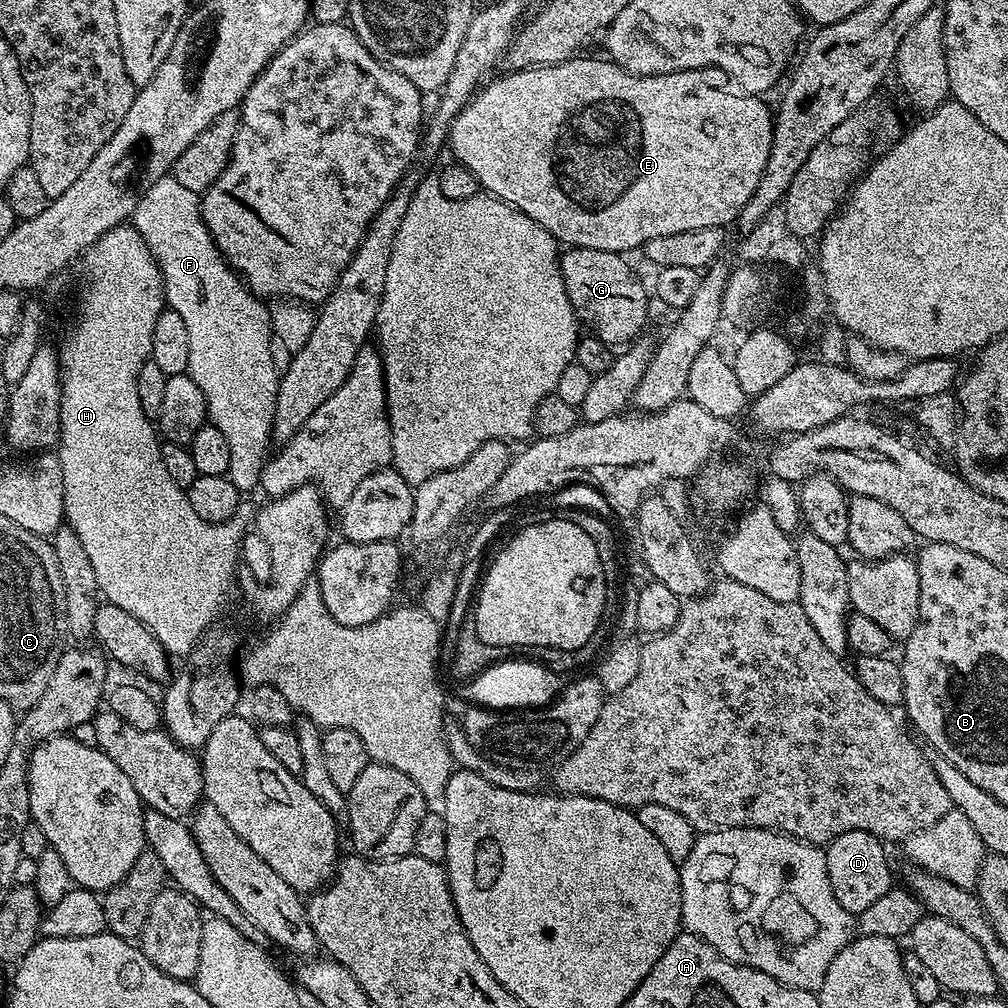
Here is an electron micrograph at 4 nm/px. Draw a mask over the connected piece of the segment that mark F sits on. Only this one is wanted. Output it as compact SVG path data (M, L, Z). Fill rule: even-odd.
M170 174L163 176L142 193L138 206L132 211L130 223L138 230L150 254L155 256L160 266L167 307L173 308L186 326L186 334L190 338L187 375L191 376L198 390L202 390L208 407L208 420L218 430L222 430L230 446L230 470L227 478L234 482L239 492L248 494L251 488L255 489L260 483L260 472L269 455L268 444L273 443L274 406L276 391L280 385L274 358L270 358L270 342L273 337L269 327L270 308L244 283L236 269L228 265L227 259L221 256L210 230L200 217L200 198L201 193L186 190L186 186L178 182L178 178Z

